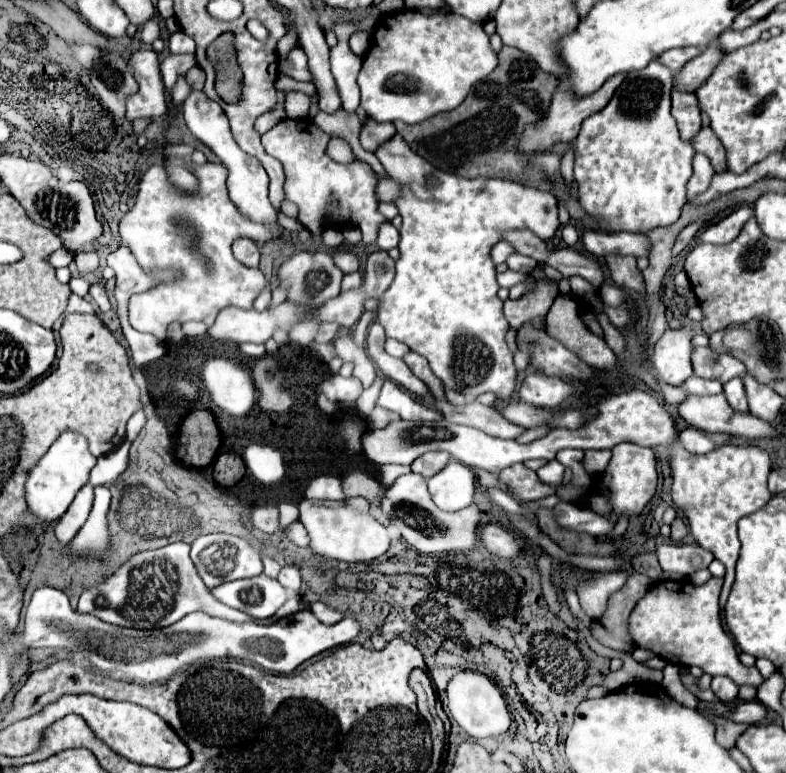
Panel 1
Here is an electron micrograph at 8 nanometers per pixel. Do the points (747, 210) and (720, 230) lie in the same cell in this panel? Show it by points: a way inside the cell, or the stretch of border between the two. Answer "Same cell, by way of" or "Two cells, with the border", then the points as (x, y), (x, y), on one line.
Same cell, by way of (732, 219)

